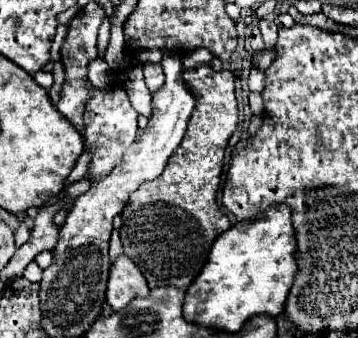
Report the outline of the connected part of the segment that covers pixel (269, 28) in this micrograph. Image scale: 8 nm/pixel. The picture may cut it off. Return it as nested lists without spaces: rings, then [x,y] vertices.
[[[260,19],[260,33],[262,33],[262,39],[266,43],[266,49],[274,49],[274,43],[276,43],[276,33],[278,33],[278,25],[274,21],[268,21],[268,19]]]

